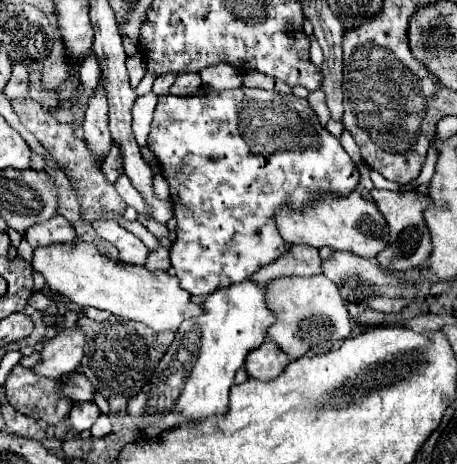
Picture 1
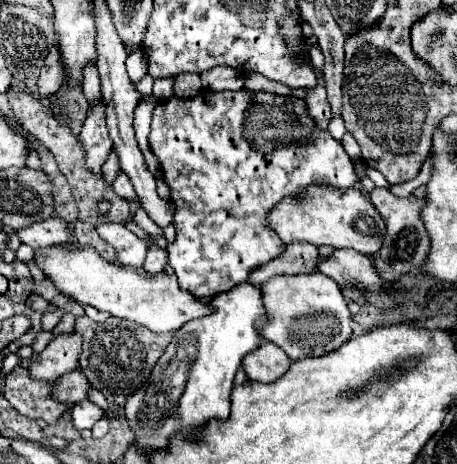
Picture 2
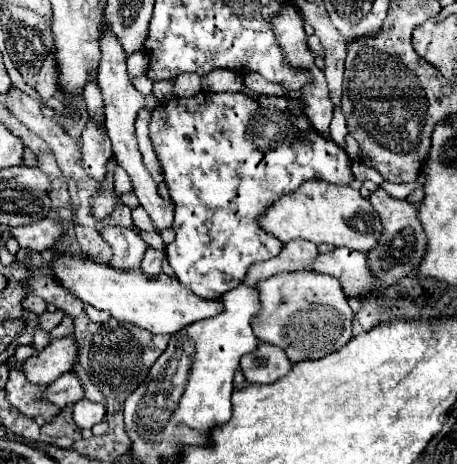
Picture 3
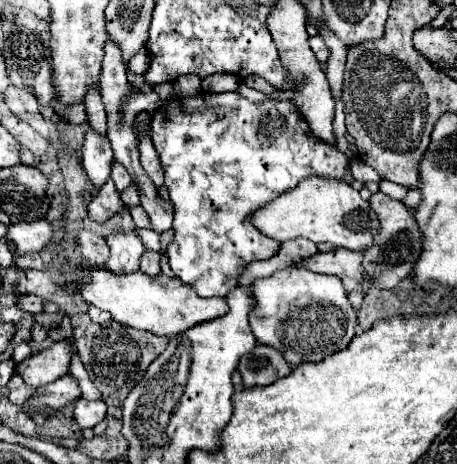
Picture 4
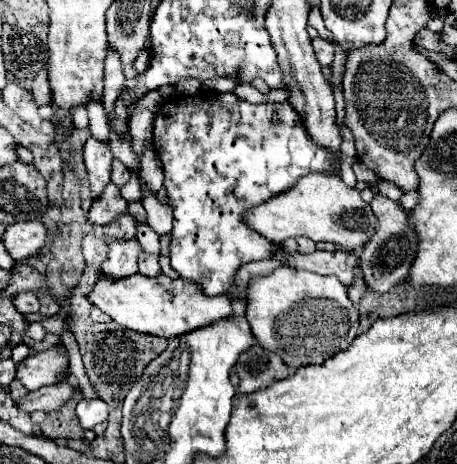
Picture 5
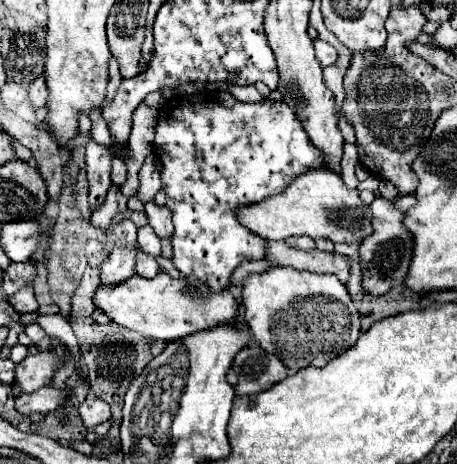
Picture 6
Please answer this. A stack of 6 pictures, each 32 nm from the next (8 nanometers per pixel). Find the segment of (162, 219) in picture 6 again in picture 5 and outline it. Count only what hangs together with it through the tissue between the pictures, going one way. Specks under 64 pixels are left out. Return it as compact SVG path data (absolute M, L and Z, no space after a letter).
M154 196L144 198L142 204L148 214L148 218L146 218L148 226L160 236L170 234L172 232L172 208L168 208L168 204L160 204Z

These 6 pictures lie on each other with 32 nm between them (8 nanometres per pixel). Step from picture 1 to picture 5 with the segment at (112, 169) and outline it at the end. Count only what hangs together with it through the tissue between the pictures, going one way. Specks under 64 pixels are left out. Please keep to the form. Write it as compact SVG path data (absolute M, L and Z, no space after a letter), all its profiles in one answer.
M110 182L104 194L96 202L92 202L88 220L92 220L98 226L104 226L104 224L110 224L118 214L126 212L126 208L128 208L128 202L120 196L120 190Z

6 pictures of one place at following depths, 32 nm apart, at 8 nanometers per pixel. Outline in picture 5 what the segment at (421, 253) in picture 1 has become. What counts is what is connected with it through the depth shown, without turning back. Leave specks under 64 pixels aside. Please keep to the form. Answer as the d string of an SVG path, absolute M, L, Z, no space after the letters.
M376 194L370 208L378 224L376 224L376 232L372 240L368 240L368 244L364 244L360 252L360 268L364 272L364 282L368 288L376 292L388 292L390 288L406 280L408 270L416 258L418 238L416 238L416 232L408 226L408 214L398 206L398 202L382 194Z

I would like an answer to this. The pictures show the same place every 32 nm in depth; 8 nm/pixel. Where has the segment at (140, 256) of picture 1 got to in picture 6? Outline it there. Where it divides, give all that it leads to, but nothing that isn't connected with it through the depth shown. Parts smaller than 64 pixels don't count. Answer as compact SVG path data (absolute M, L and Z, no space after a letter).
M112 248L108 260L102 264L100 280L104 288L112 288L134 276L134 256L138 248Z

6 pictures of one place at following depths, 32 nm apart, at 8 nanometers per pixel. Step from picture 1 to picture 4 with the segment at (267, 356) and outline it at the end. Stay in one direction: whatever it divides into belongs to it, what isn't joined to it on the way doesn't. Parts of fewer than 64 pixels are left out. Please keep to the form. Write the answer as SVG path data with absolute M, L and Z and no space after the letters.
M258 344L256 348L252 348L252 352L240 358L238 372L242 376L244 390L248 390L254 386L268 386L278 378L288 376L290 366L280 352L264 344Z

